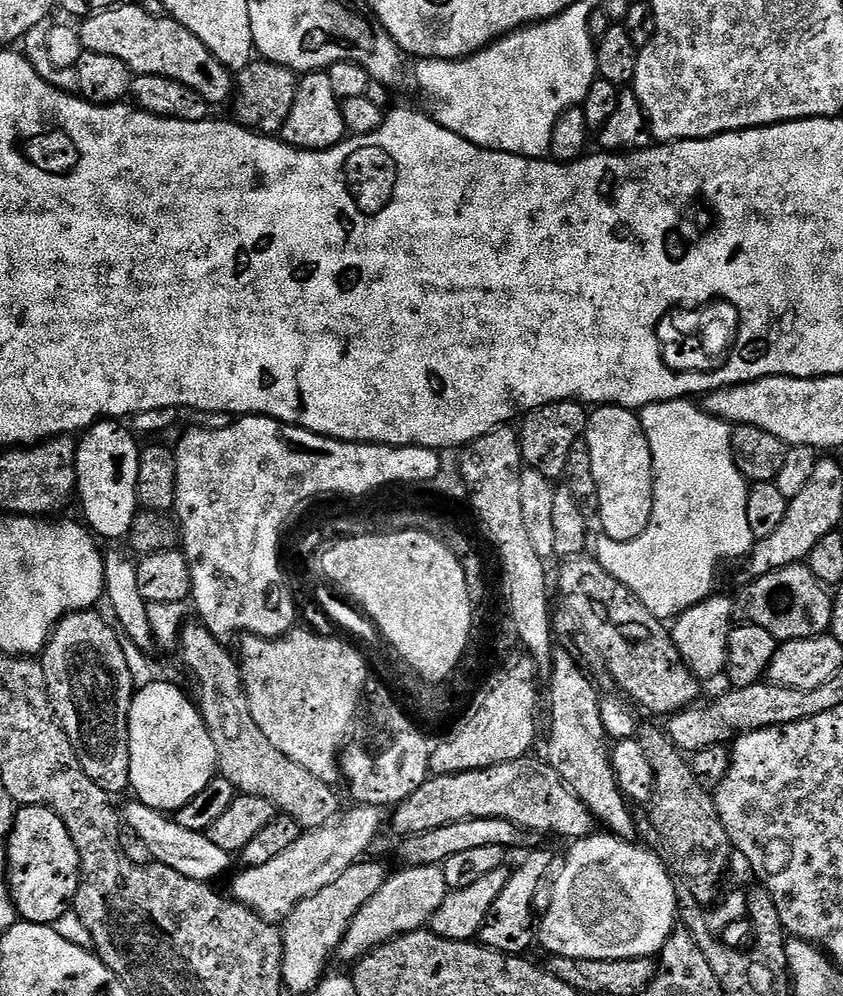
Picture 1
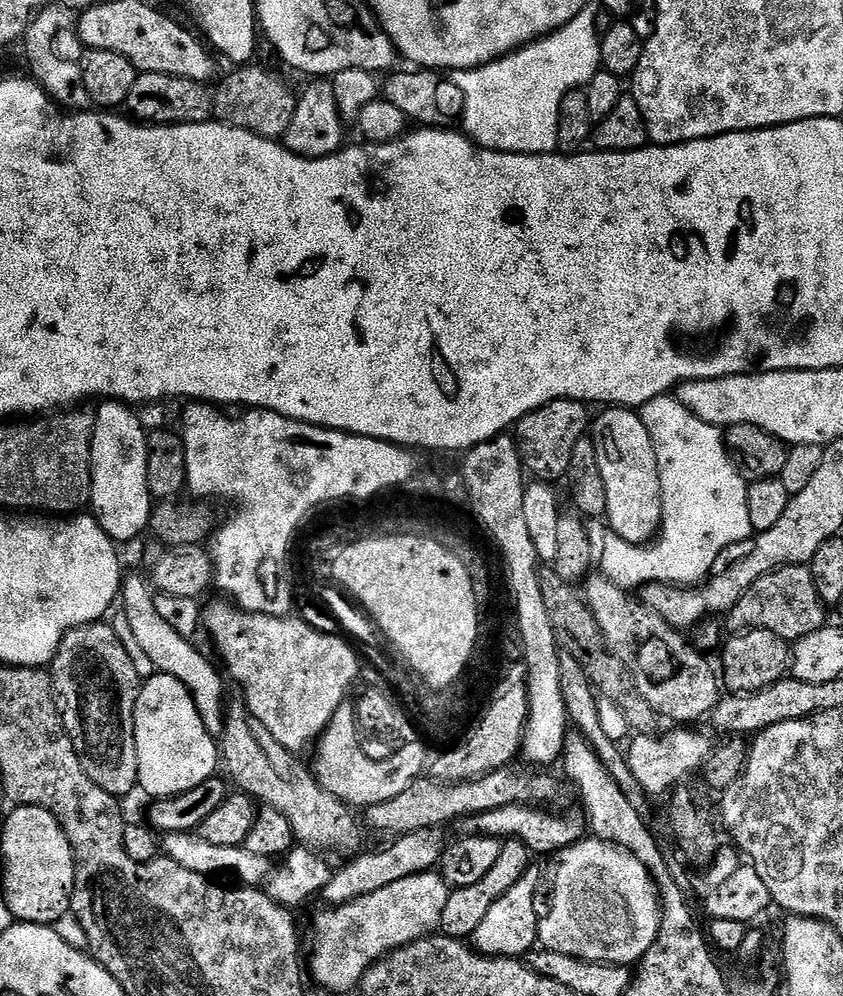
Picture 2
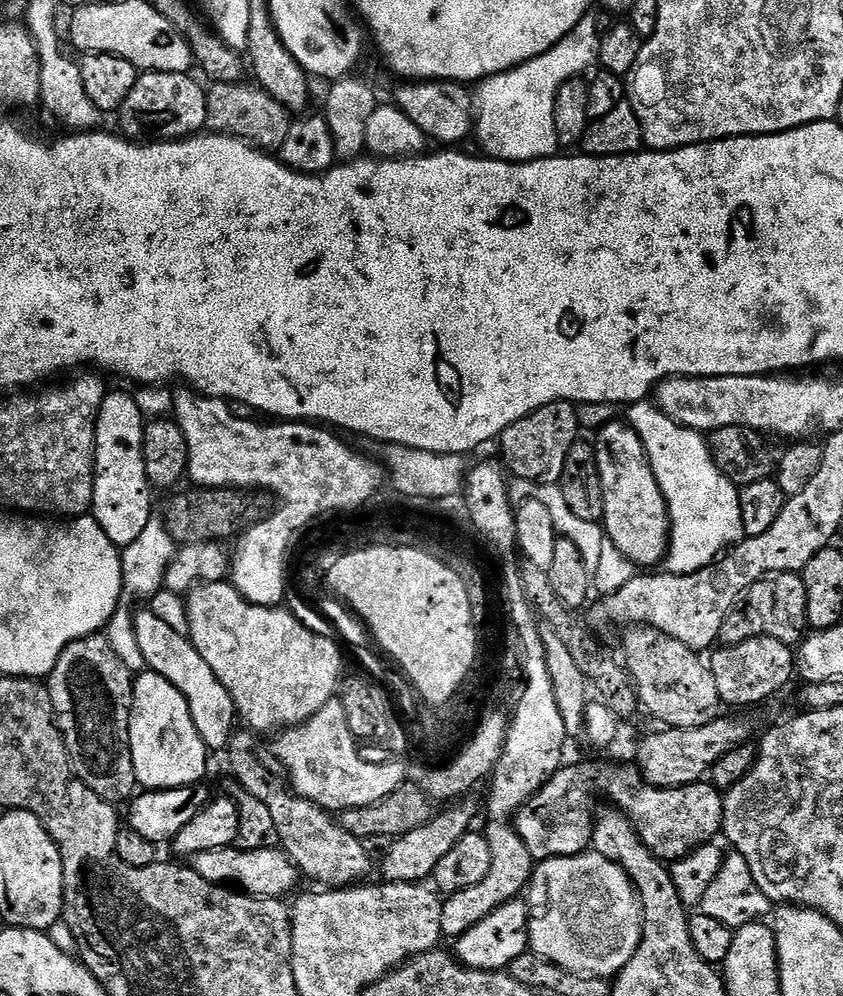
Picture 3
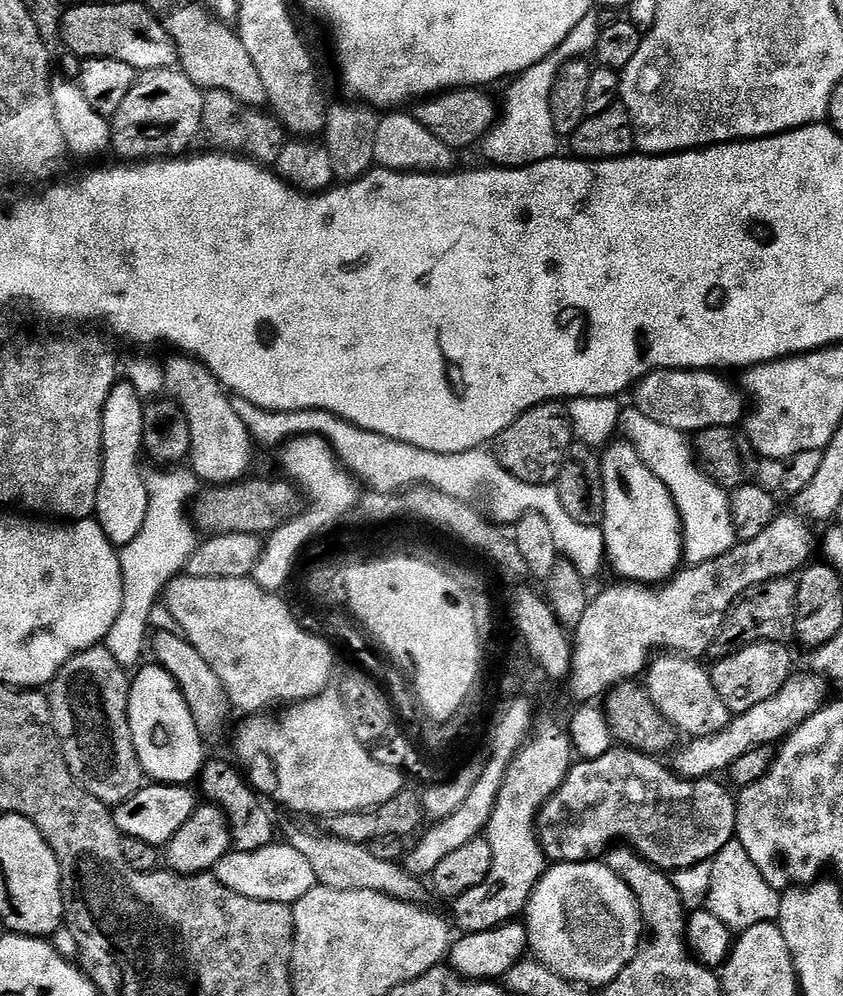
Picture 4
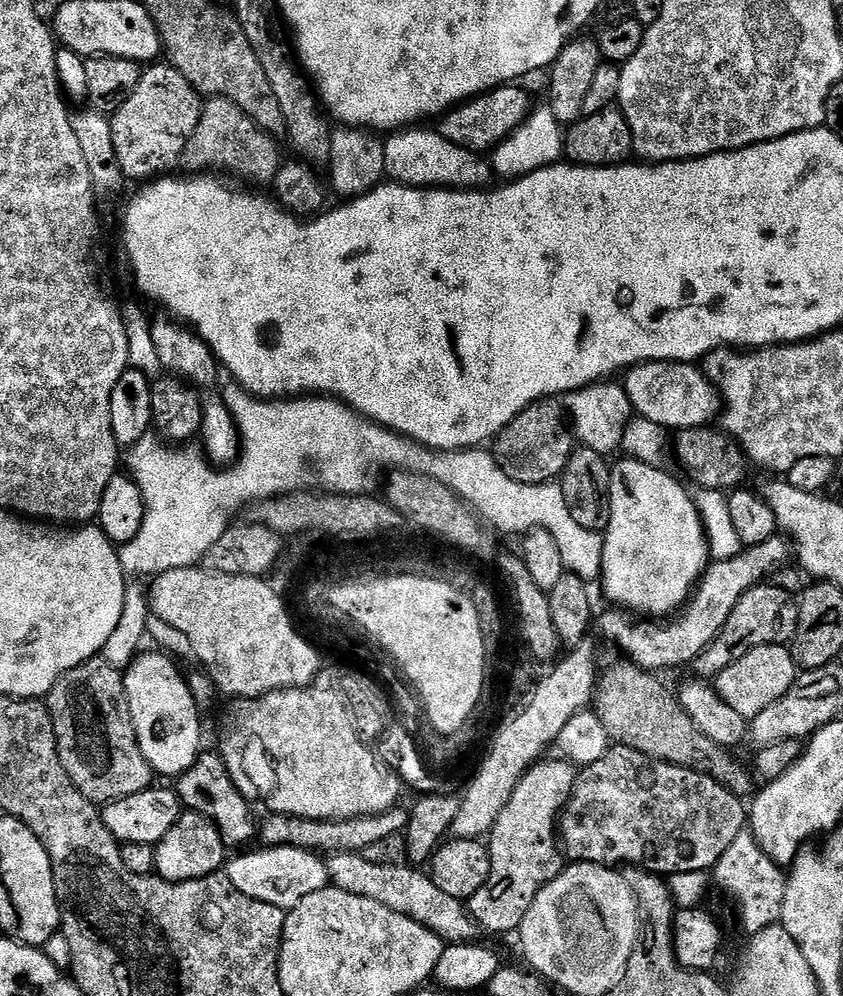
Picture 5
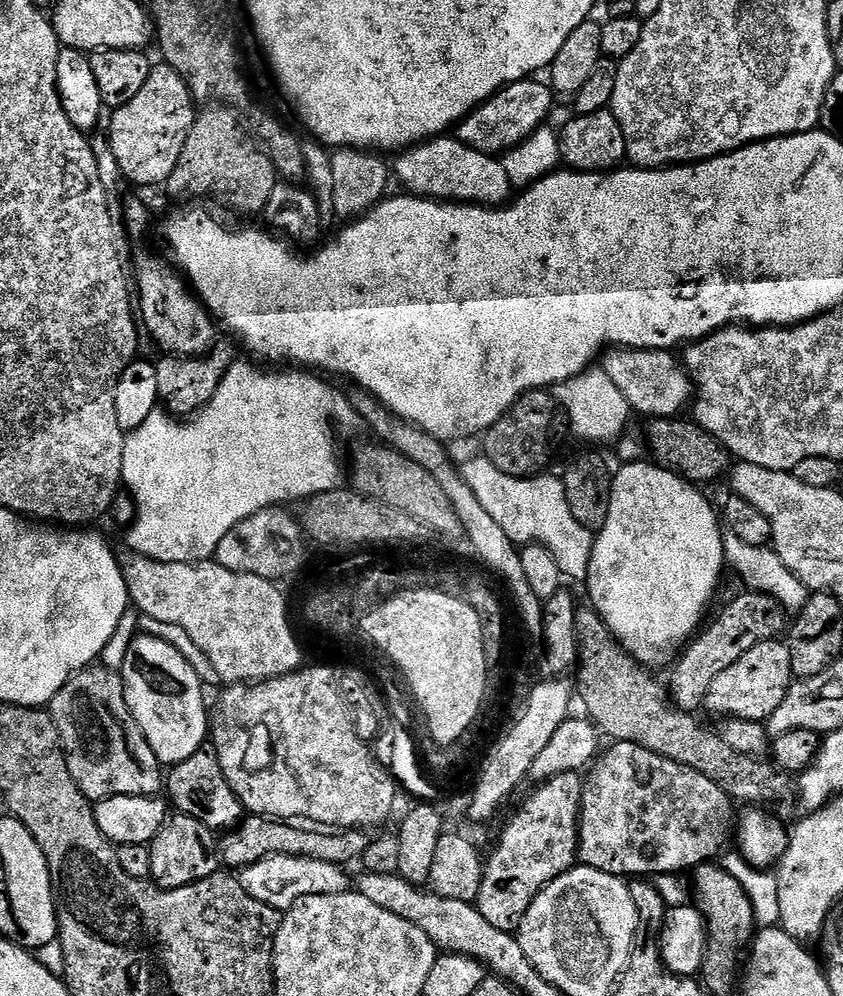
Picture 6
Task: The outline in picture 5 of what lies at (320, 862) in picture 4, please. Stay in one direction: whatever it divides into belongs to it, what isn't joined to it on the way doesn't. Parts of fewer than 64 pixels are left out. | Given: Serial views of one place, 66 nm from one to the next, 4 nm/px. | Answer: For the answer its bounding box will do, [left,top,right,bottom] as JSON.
[326,852,478,944]

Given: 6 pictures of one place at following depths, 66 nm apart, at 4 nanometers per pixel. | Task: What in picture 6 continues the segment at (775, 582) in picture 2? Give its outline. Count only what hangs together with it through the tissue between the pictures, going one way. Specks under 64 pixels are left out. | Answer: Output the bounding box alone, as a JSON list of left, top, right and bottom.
[670,590,786,714]

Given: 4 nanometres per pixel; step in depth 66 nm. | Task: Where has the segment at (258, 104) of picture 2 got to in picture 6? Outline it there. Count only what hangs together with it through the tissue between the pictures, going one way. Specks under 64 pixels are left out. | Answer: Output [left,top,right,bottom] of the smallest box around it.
[166,106,277,214]

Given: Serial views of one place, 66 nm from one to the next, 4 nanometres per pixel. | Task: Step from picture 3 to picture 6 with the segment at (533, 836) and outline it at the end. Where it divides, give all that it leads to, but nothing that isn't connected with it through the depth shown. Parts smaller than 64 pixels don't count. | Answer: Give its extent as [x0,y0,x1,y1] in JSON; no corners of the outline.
[577,741,736,878]

